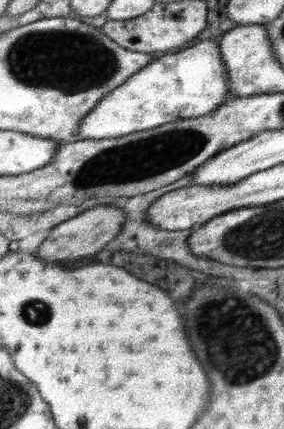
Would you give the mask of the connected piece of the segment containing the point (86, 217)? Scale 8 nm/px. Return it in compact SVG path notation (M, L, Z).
M98 205L93 209L88 209L77 217L72 217L52 228L52 232L46 236L46 239L38 246L34 254L46 263L64 265L66 261L88 257L88 255L94 255L98 251L104 252L105 245L115 239L120 232L124 216L126 216L126 213L122 209L116 209L112 205Z

